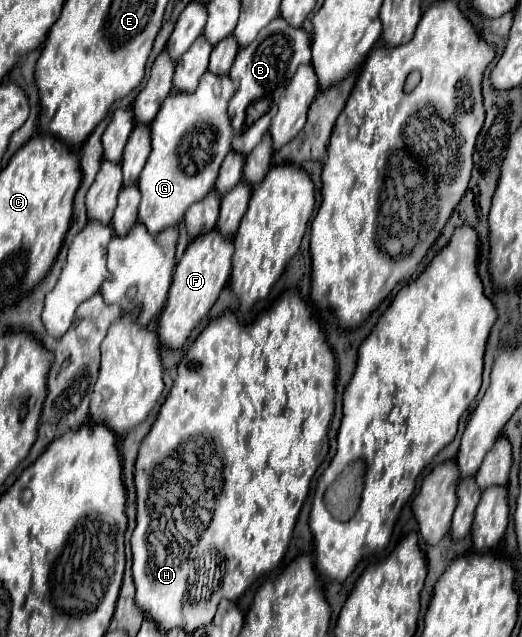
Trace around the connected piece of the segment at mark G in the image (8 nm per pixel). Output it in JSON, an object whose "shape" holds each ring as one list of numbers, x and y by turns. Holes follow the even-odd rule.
{"shape":[[206,71,200,79,200,85,194,93,178,93,172,91,166,101,162,103,158,115,150,123,152,131,152,153,146,161,146,167,142,169,138,179,138,189,142,193,138,209,138,220,146,225,148,233,162,233,162,229,174,227,182,221,186,209,200,201,216,183,220,165,224,157,230,153,230,141,232,141,232,129,230,119,226,115,230,97,234,95,234,81,230,81,228,75,214,75],[204,125,210,125,216,129,216,145,210,151,210,157,206,163,186,163,182,167,178,157,178,145,182,139,194,129,200,129]]}

